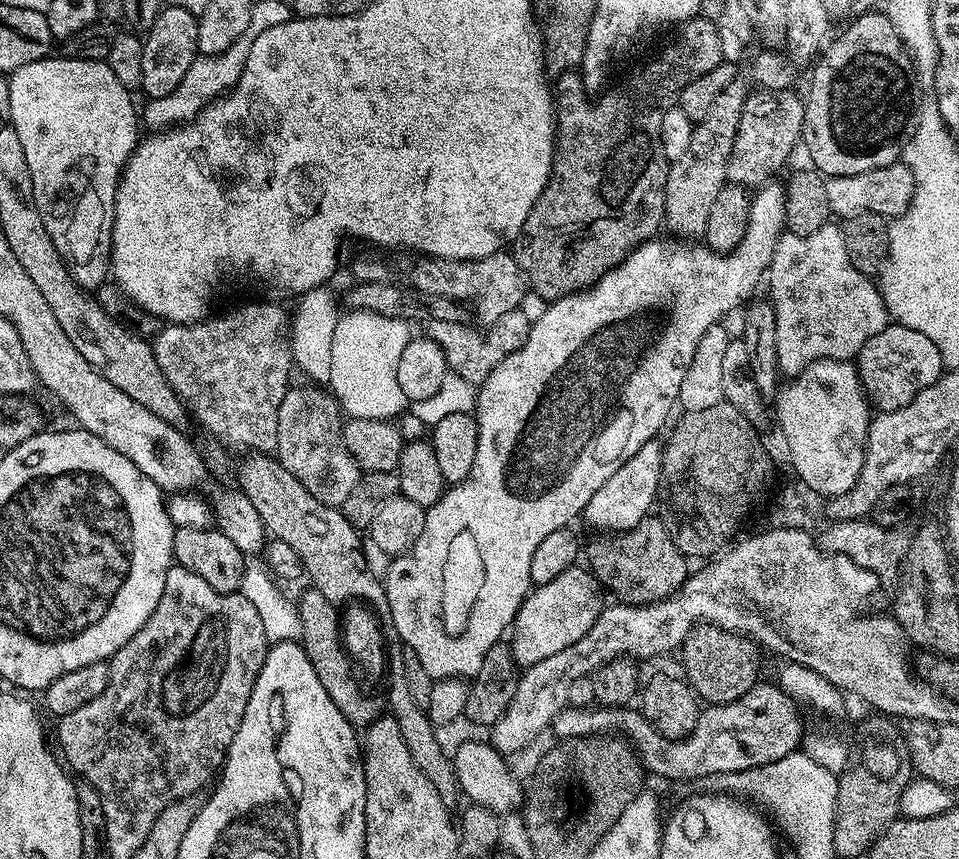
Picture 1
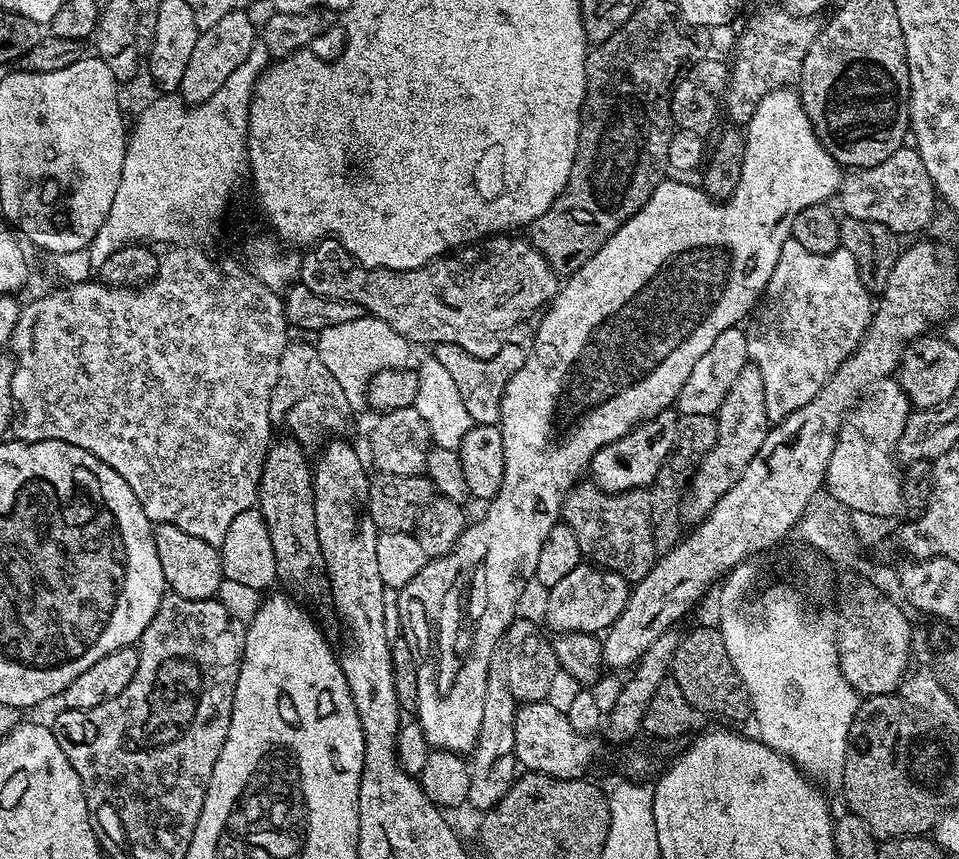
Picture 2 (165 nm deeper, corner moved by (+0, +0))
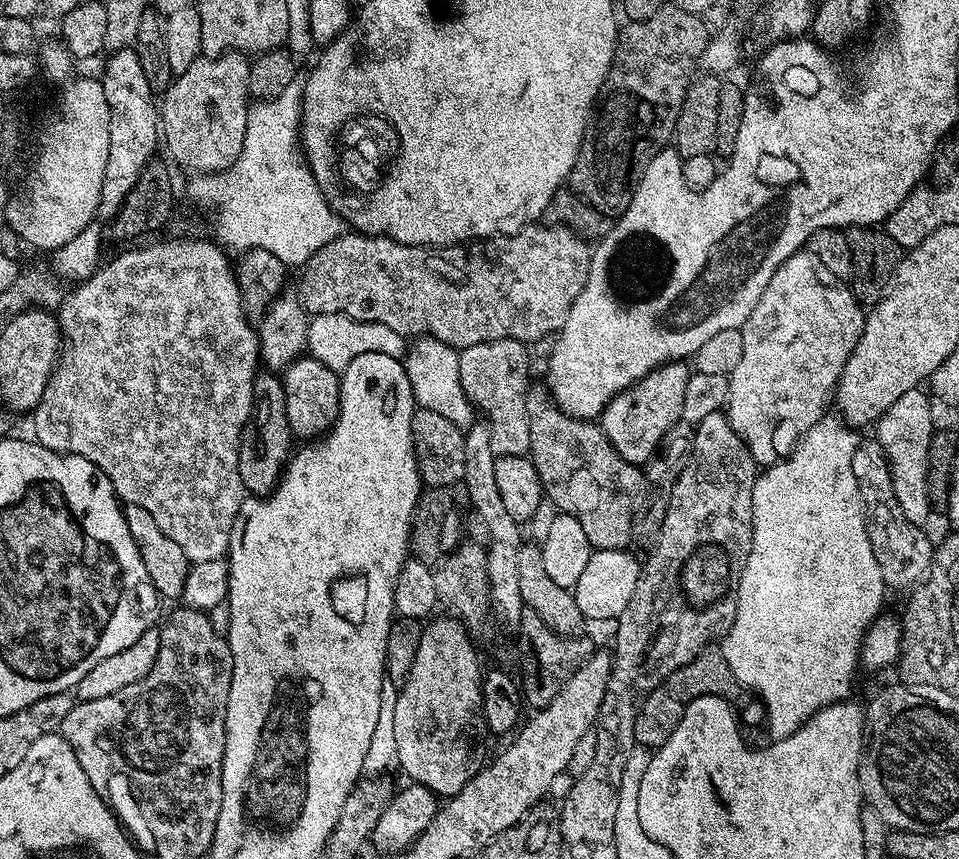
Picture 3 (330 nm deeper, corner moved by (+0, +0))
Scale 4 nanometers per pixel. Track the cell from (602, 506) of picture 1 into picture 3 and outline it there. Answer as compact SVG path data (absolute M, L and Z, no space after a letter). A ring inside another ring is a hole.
M673 362L658 366L631 384L625 392L617 394L600 413L600 429L619 456L626 458L626 462L637 466L647 465L657 455L665 437L675 429L672 427L681 423L682 401L690 375L689 365L688 368L686 365L684 362Z

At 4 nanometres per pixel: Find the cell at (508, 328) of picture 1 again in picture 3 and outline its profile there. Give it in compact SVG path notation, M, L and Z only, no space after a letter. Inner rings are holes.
M491 340L478 346L459 349L458 376L462 390L473 409L484 411L488 425L490 450L495 456L528 456L530 452L530 418L526 414L528 352L522 340Z

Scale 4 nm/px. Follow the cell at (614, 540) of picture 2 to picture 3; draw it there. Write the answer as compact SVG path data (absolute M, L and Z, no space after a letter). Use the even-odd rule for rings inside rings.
M529 387L526 398L526 414L530 418L530 459L540 479L543 495L557 504L560 512L578 518L582 531L594 550L627 549L628 543L634 540L634 513L636 495L640 487L645 487L646 476L637 465L626 462L614 450L614 446L600 429L599 423L590 420L579 420L567 414L552 403L547 387Z

